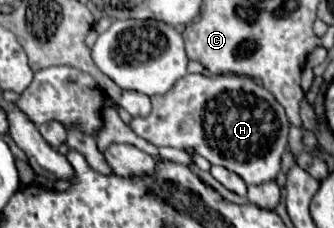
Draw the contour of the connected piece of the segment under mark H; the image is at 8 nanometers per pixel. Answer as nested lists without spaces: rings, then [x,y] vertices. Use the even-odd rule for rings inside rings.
[[[186,75],[164,97],[152,97],[152,113],[132,119],[132,131],[158,147],[196,151],[212,165],[222,165],[240,175],[248,185],[274,181],[286,149],[288,119],[284,107],[256,85],[238,75]]]

